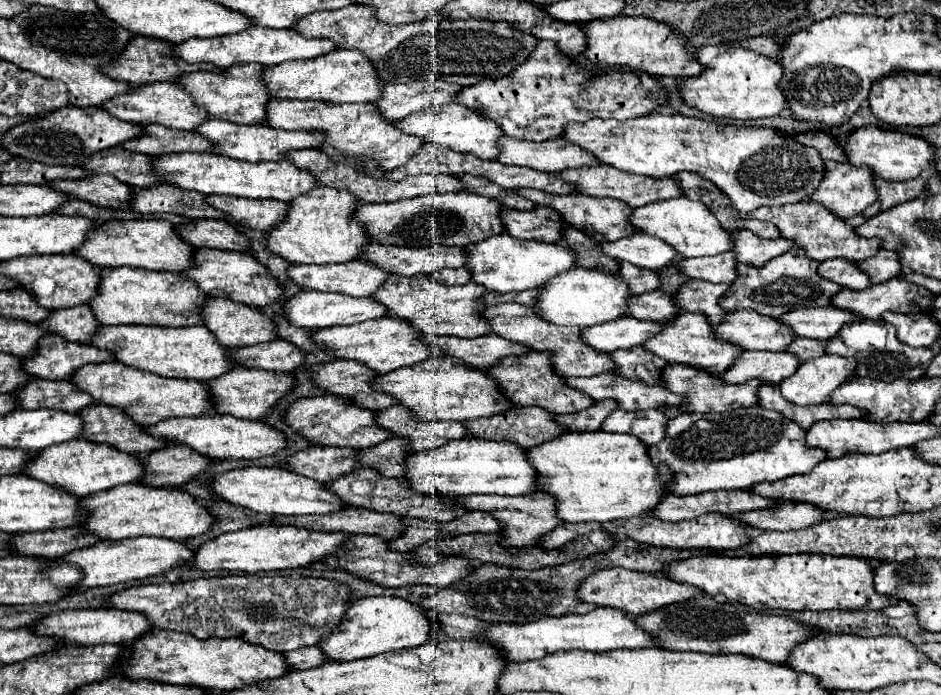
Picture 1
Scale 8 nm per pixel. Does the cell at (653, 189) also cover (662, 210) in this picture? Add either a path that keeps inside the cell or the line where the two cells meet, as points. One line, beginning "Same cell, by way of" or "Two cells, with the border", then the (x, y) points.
Two cells, with the border (634, 210), (649, 203), (684, 196)

